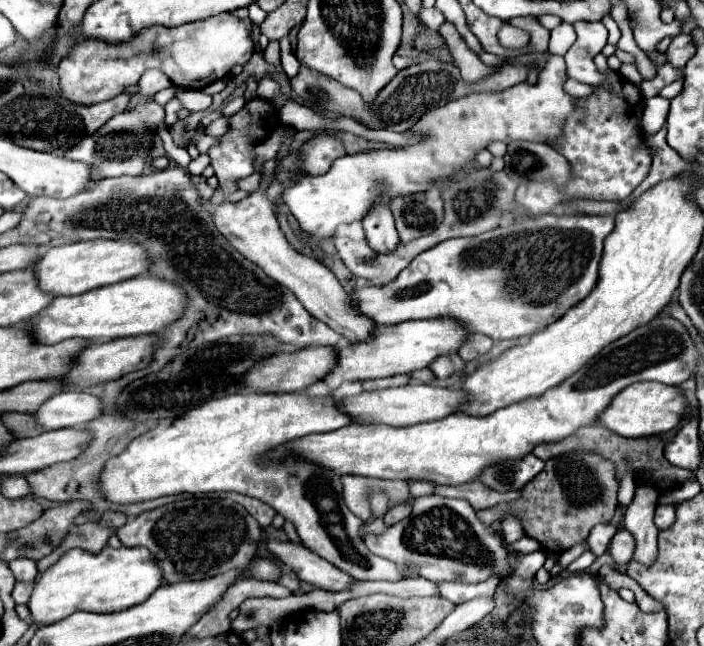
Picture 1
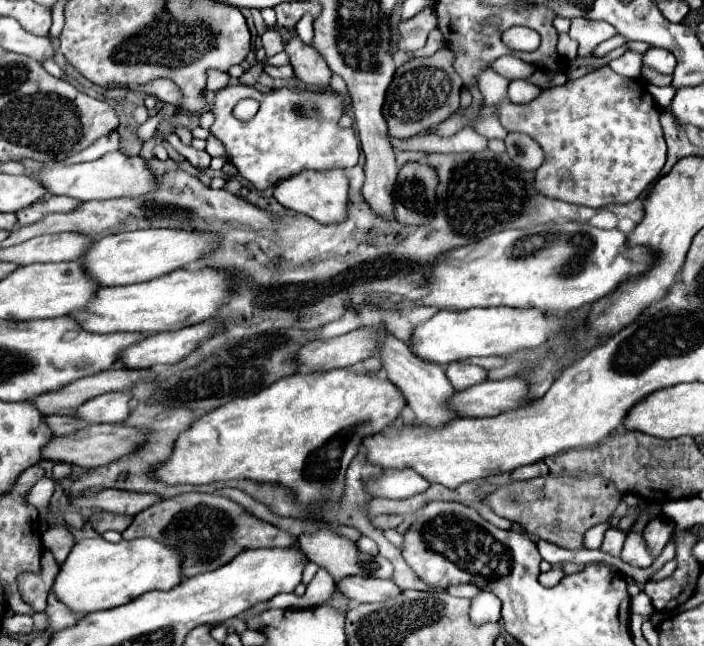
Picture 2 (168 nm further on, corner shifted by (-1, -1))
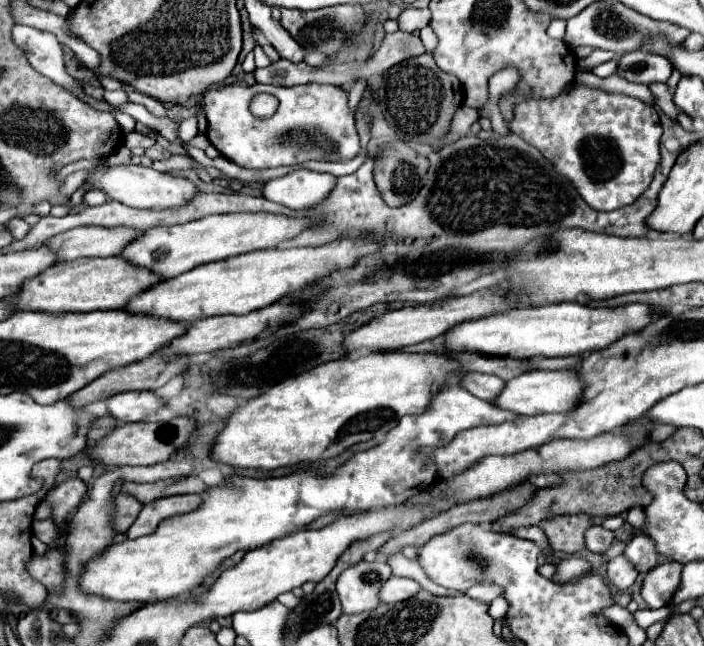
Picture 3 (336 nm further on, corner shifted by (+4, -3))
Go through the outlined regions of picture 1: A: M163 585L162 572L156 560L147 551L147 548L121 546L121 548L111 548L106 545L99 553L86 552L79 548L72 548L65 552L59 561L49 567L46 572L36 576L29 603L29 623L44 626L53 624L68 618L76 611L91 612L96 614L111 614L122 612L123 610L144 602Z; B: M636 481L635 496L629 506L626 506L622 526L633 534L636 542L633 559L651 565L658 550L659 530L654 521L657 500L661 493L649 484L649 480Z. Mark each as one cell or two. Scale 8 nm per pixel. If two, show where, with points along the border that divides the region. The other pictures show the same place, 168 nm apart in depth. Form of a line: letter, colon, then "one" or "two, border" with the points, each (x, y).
A: one
B: one

